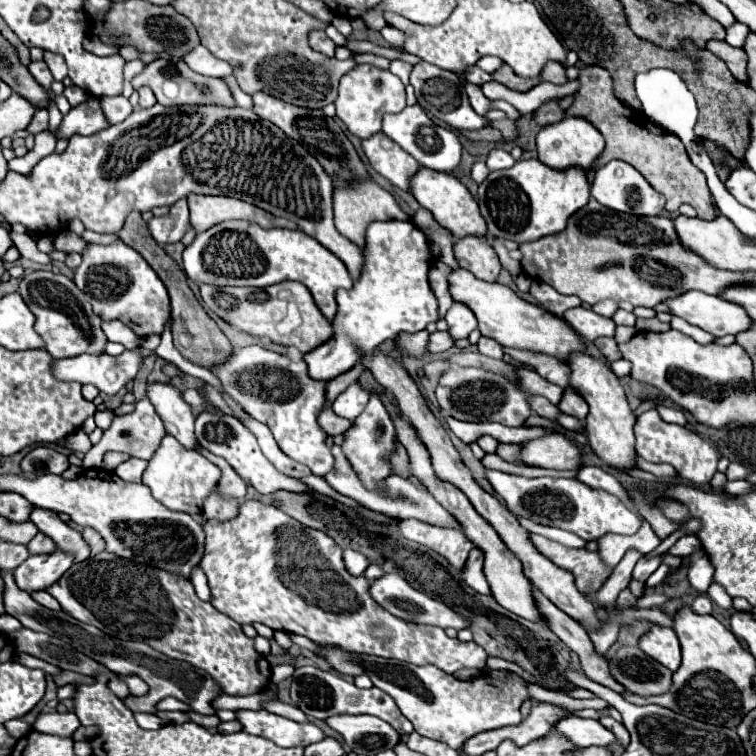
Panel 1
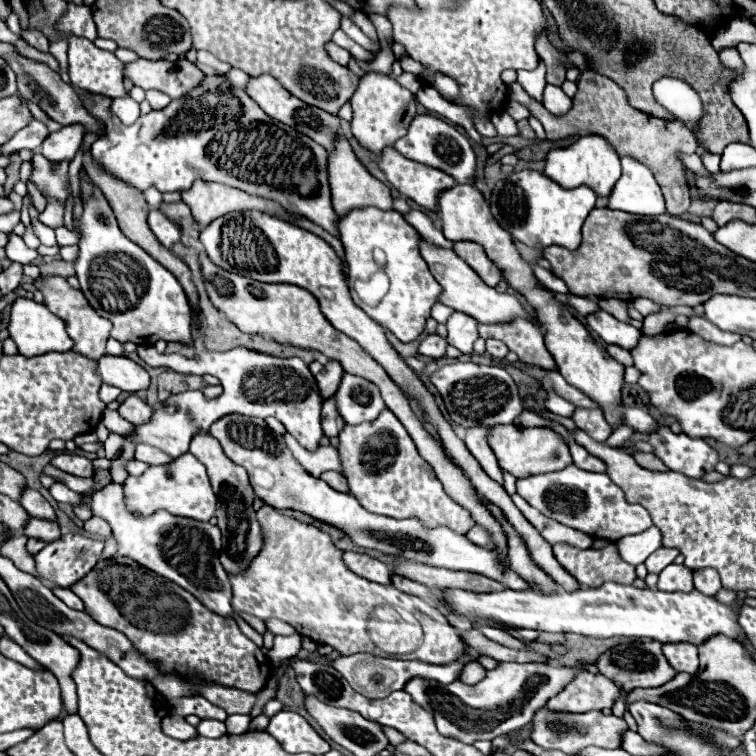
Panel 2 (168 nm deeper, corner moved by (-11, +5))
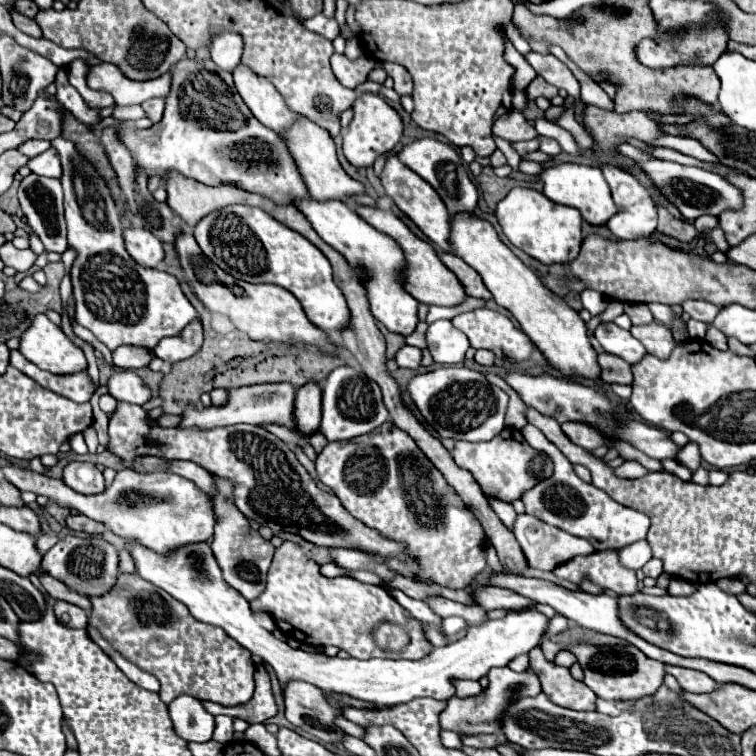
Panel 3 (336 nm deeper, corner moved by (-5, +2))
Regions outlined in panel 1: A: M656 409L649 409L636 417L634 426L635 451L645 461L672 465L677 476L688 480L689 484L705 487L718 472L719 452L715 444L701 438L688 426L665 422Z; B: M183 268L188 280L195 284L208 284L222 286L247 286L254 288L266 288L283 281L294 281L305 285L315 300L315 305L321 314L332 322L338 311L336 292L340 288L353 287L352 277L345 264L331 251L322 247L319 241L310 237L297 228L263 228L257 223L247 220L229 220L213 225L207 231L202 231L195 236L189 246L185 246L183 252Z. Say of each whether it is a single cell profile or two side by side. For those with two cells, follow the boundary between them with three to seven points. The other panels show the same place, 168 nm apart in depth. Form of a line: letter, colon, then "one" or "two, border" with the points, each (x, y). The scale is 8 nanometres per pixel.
A: one
B: one

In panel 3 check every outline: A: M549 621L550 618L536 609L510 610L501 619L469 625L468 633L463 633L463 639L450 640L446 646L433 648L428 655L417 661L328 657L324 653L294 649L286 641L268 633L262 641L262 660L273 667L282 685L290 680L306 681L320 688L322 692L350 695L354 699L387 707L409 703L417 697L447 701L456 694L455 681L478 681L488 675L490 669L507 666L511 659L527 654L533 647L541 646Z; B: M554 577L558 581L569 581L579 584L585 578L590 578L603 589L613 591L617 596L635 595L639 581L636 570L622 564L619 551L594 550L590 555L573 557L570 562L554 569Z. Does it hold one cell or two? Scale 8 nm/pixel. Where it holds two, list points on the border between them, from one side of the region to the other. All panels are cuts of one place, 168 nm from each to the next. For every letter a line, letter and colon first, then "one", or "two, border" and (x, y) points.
A: one
B: one

